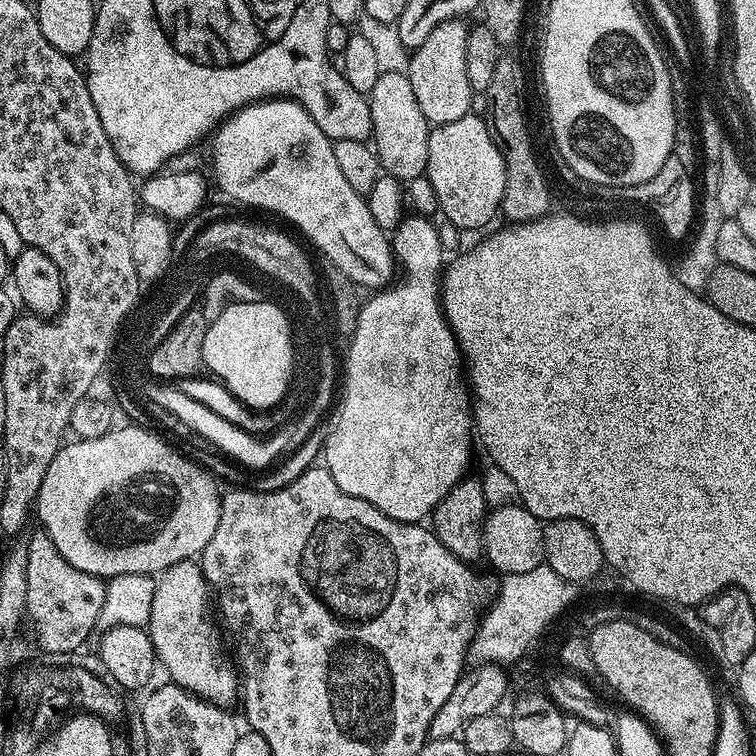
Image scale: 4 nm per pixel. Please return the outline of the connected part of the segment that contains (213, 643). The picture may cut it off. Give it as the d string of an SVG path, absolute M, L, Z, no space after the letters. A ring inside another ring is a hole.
M195 559L178 562L165 572L159 573L154 590L154 602L150 606L150 622L146 631L152 639L159 667L163 671L164 668L168 671L167 679L171 683L185 688L193 696L201 696L203 700L216 704L219 708L228 708L235 700L237 703L242 684L238 679L238 669L226 651L225 641L224 644L220 641L221 629L214 616L214 621L212 621L212 616L208 613L208 604L210 608L210 589L199 563Z

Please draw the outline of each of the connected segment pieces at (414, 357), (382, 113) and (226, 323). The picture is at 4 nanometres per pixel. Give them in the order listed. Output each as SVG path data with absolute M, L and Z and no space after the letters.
M408 214L405 215L404 221L397 226L395 232L391 233L390 243L392 254L396 257L399 268L398 279L379 290L373 291L369 295L372 297L361 303L360 312L357 314L357 326L353 332L351 343L346 348L348 361L345 364L343 361L342 364L342 387L338 392L338 403L331 413L334 418L334 427L323 445L322 464L323 467L328 469L330 478L334 478L334 482L338 482L338 486L346 494L350 494L354 498L362 498L362 502L370 502L370 506L382 510L382 514L386 514L398 522L418 524L427 521L436 505L439 504L440 499L455 484L460 483L469 475L468 459L472 456L472 444L474 448L474 421L470 392L466 387L465 373L462 371L460 346L456 343L456 335L453 334L452 327L448 325L448 320L444 317L442 273L446 267L446 259L444 260L444 244L440 241L440 232L426 217Z
M381 71L378 82L374 82L374 90L367 93L367 98L372 123L370 140L376 157L380 159L381 169L401 182L416 180L419 176L421 179L428 171L430 125L418 106L418 98L414 98L414 86L410 86L407 75L403 71Z
M269 301L242 302L231 304L218 318L209 323L206 338L202 345L205 369L216 380L229 389L242 403L251 409L272 410L281 402L284 391L289 391L291 366L286 362L286 338L283 317L270 307Z

